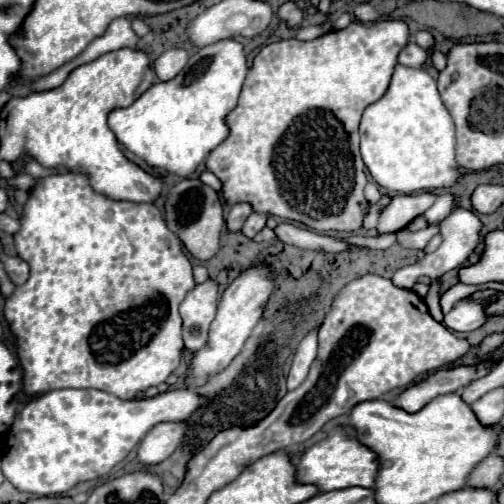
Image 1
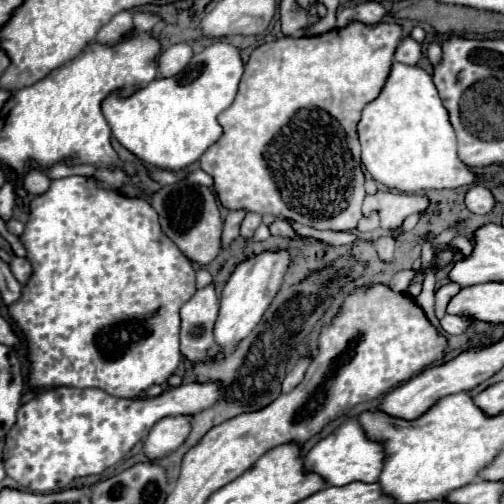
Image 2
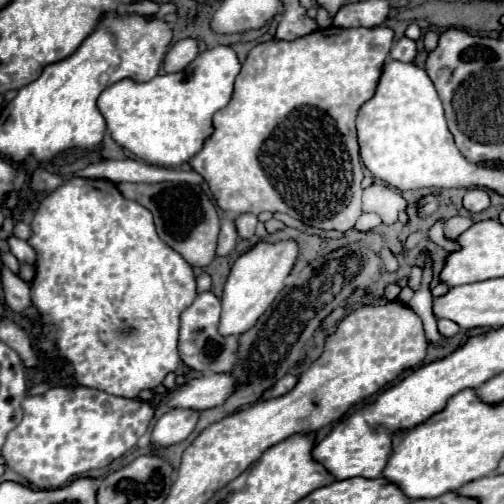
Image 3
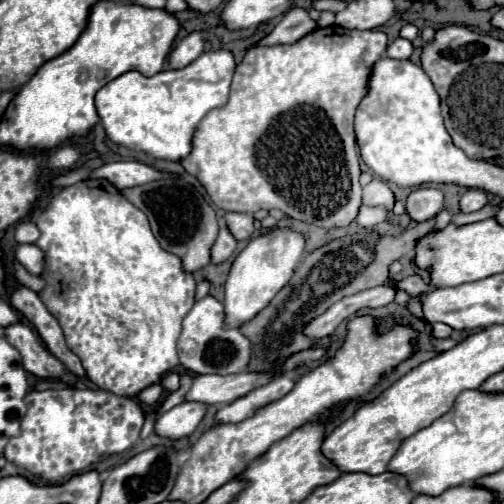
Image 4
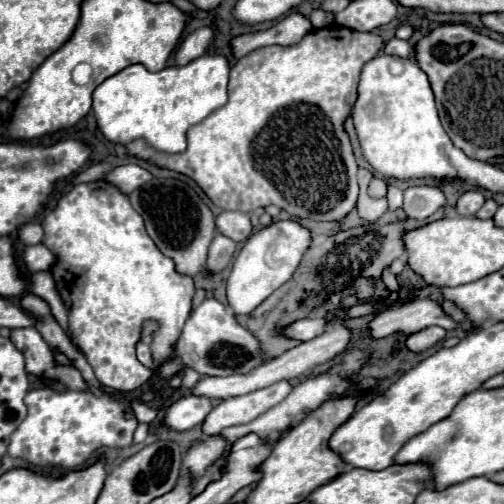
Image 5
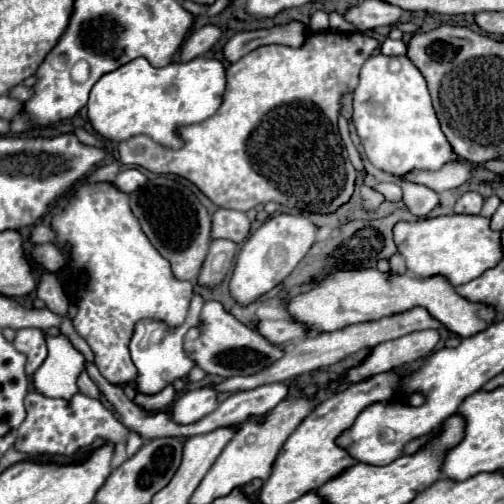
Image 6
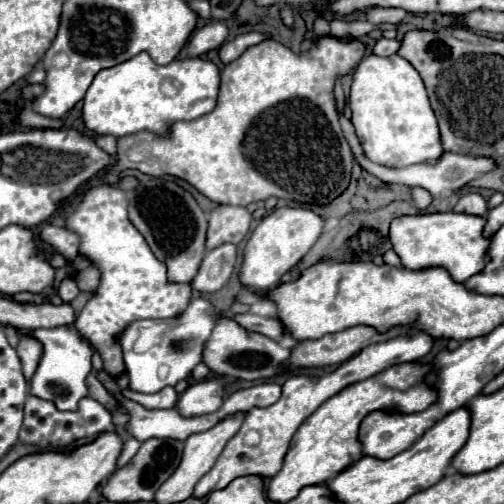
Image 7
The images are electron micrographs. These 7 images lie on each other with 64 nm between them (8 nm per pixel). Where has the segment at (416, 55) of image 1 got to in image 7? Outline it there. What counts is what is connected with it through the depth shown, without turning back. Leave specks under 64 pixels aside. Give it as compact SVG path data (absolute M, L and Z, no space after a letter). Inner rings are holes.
M380 38L380 40L376 40L376 44L372 46L372 54L376 54L376 56L392 56L392 54L396 54L398 46L400 46L398 40Z

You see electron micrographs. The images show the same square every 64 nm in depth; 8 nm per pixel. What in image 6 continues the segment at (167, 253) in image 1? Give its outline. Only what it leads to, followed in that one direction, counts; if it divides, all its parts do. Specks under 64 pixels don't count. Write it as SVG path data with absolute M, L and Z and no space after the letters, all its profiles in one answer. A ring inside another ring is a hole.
M100 182L100 184L84 184L78 188L78 192L70 198L68 206L62 210L62 214L52 218L52 228L58 234L60 242L70 242L70 270L74 272L72 284L64 284L70 294L76 296L78 300L78 314L72 320L76 332L90 344L90 348L96 354L96 366L102 372L106 380L112 384L124 384L124 382L134 382L136 378L136 368L130 360L128 352L128 342L134 330L134 324L142 318L154 318L162 320L168 326L180 326L186 318L188 304L194 296L194 286L190 282L176 280L170 270L170 262L162 258L156 248L150 244L150 240L144 236L140 230L138 220L134 218L130 204L128 204L128 194L118 190L114 184ZM86 272L88 274L88 284L78 284L78 276Z

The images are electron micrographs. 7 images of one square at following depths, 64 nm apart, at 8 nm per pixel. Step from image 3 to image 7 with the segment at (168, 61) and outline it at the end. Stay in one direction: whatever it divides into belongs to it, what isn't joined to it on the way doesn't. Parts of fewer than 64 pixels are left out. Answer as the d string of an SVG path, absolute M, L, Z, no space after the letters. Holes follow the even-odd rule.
M212 20L190 36L188 56L202 56L214 48L220 48L226 40L228 40L228 26L224 22Z

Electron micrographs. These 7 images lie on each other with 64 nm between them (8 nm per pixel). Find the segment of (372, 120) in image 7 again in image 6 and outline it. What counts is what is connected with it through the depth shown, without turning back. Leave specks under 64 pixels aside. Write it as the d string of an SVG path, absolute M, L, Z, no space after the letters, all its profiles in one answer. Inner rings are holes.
M374 54L364 62L364 66L360 70L360 82L354 88L352 122L356 126L360 140L362 140L362 146L364 146L368 160L382 172L400 176L400 174L406 174L408 170L414 170L414 168L418 168L418 170L440 170L446 162L458 158L452 152L452 146L448 144L446 136L440 130L440 124L438 124L436 112L432 108L432 100L430 100L424 76L406 56Z

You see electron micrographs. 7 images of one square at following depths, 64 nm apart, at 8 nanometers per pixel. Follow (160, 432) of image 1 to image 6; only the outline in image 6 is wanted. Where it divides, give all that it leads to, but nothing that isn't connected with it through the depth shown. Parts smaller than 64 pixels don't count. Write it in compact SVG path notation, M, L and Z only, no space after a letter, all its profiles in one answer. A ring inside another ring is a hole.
M202 386L202 388L186 390L174 402L172 418L180 424L190 424L216 410L216 404L218 404L218 392L212 392L212 388Z

